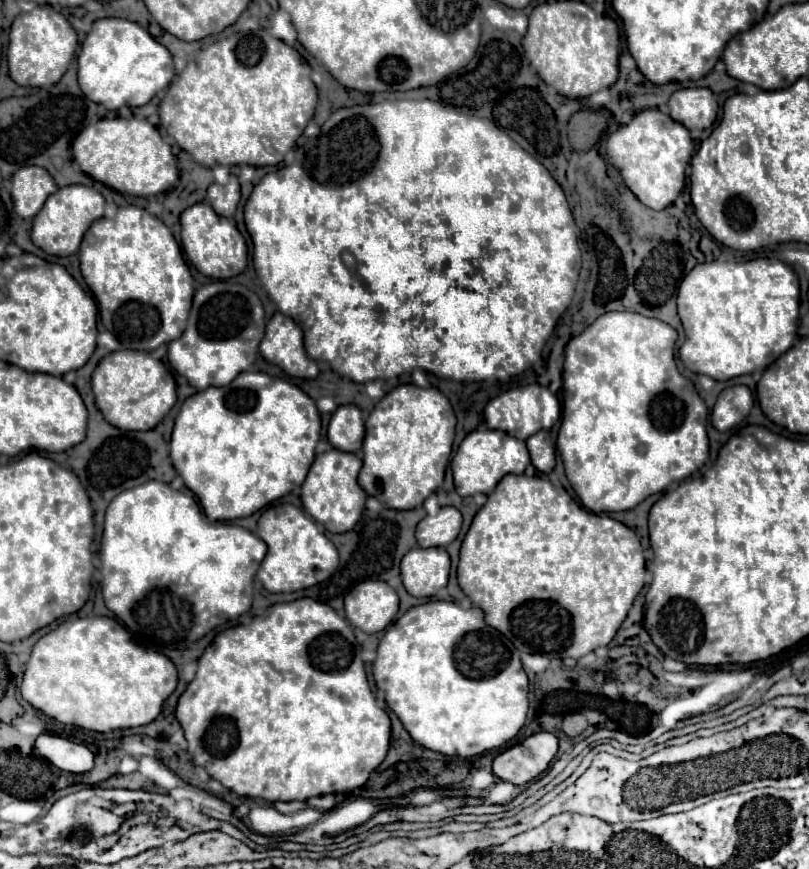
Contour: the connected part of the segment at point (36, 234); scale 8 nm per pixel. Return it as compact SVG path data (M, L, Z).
M87 185L59 187L53 195L49 195L43 209L35 215L31 241L49 255L57 255L57 257L73 255L79 251L81 239L89 229L89 225L103 217L103 207L105 207L105 199L93 187Z

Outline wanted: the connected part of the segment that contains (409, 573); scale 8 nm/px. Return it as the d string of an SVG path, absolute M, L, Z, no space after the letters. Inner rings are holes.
M415 547L401 559L401 579L409 595L431 597L447 585L449 555L443 547Z

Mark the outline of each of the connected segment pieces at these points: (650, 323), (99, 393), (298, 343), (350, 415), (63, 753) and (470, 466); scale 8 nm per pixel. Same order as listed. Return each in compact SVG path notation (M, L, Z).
M609 311L607 315L601 315L599 319L595 319L581 335L573 337L567 343L565 369L563 369L563 417L561 417L561 427L559 427L557 437L557 452L565 465L567 479L571 481L577 497L581 499L581 503L587 511L613 513L613 511L633 509L635 505L645 501L649 495L667 489L671 483L687 479L691 473L701 469L703 463L707 461L709 441L707 441L705 425L707 425L709 411L707 411L707 405L703 403L703 399L699 397L695 385L677 371L675 355L673 355L675 341L677 341L677 331L659 319L651 319L651 317L645 317L639 313L627 313L627 311Z
M115 351L103 357L93 371L91 387L95 403L103 417L119 429L149 431L153 429L175 405L175 379L169 369L145 351Z
M275 313L269 319L259 349L269 363L279 365L291 377L313 379L319 373L317 363L309 359L305 351L301 327L293 319L287 319L283 313Z
M341 405L333 413L327 429L329 443L339 451L359 453L363 447L363 417L355 405Z
M39 735L37 737L37 749L59 751L61 771L85 773L85 771L93 769L93 753L81 743L73 743L69 739L55 739L51 743L51 735Z
M475 429L471 431L463 443L459 445L451 469L453 469L453 481L455 491L459 495L475 495L475 493L491 493L501 477L509 473L523 473L529 465L529 451L525 447L525 441L515 439L507 435L505 431L493 431L493 429Z

